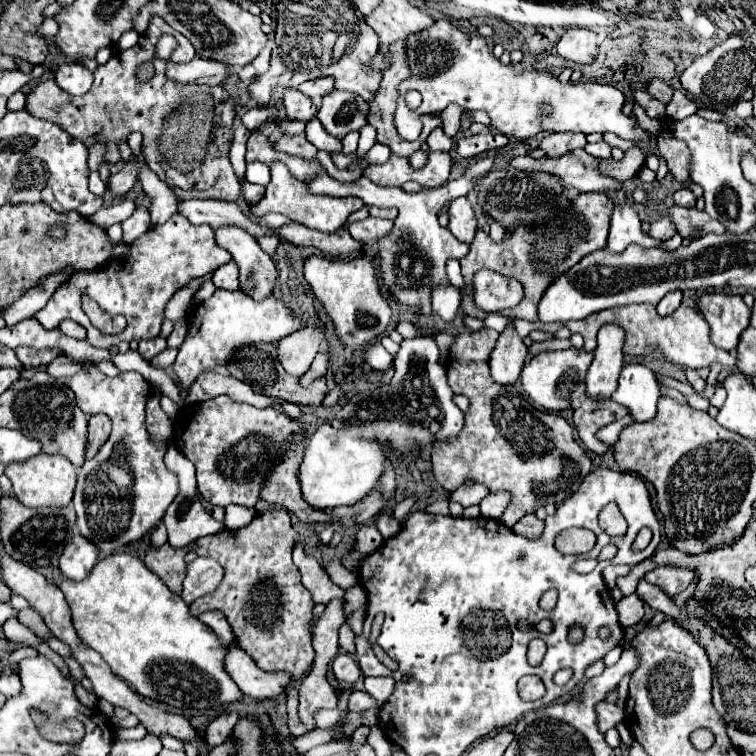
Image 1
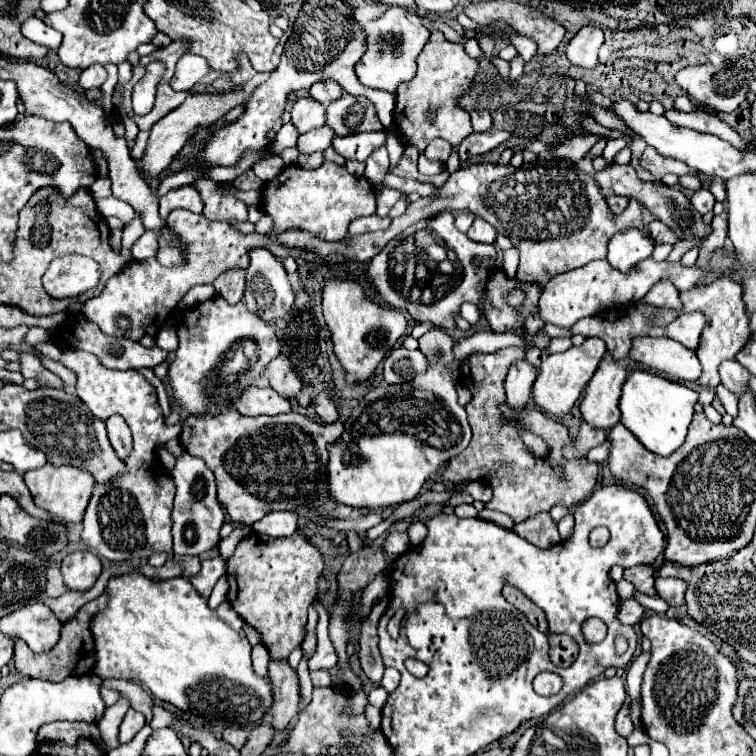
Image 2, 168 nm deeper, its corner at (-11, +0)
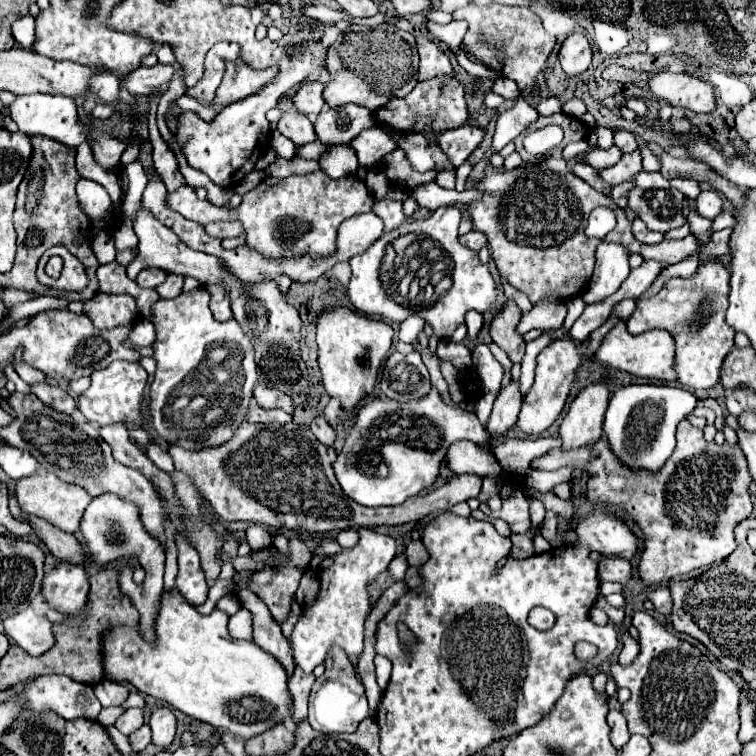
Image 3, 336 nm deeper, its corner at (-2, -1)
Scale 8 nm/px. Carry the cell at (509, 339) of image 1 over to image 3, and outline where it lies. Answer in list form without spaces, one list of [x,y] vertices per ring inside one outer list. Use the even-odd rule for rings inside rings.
[[[510,382],[506,388],[500,390],[492,414],[486,422],[486,432],[492,438],[500,438],[506,436],[510,428],[514,428],[516,420],[518,420],[518,412],[522,406],[522,396],[518,390],[518,382]]]

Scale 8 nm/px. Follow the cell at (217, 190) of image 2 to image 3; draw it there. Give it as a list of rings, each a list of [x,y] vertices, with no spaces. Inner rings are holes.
[[[212,222],[206,226],[206,232],[214,238],[224,240],[224,238],[236,238],[236,236],[244,234],[244,228],[238,222]]]

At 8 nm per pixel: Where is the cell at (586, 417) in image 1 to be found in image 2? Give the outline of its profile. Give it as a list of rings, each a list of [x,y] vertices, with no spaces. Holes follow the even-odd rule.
[[[581,421],[581,429],[579,429],[579,435],[577,439],[573,441],[571,447],[567,447],[563,453],[567,459],[579,459],[581,455],[587,455],[589,449],[601,445],[605,441],[605,431],[603,429],[595,429],[591,427],[589,423]]]

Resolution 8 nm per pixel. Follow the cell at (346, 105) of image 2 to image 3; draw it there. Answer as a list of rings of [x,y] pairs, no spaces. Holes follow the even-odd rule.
[[[346,104],[338,108],[326,108],[320,112],[314,130],[322,144],[342,144],[354,140],[362,130],[372,128],[374,118],[372,112],[364,106]]]

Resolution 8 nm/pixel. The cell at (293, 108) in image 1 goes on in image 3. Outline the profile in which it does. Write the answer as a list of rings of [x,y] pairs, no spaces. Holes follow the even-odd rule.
[[[296,110],[284,112],[282,120],[278,122],[278,132],[284,134],[286,138],[290,138],[298,146],[316,140],[316,132],[312,128],[312,122],[308,120],[308,116],[304,116]]]

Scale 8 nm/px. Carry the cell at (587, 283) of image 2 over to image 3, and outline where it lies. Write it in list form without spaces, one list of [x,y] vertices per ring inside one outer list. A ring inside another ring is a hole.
[[[542,300],[522,316],[518,324],[518,334],[526,334],[532,328],[540,330],[558,330],[566,318],[566,304],[560,300]]]

